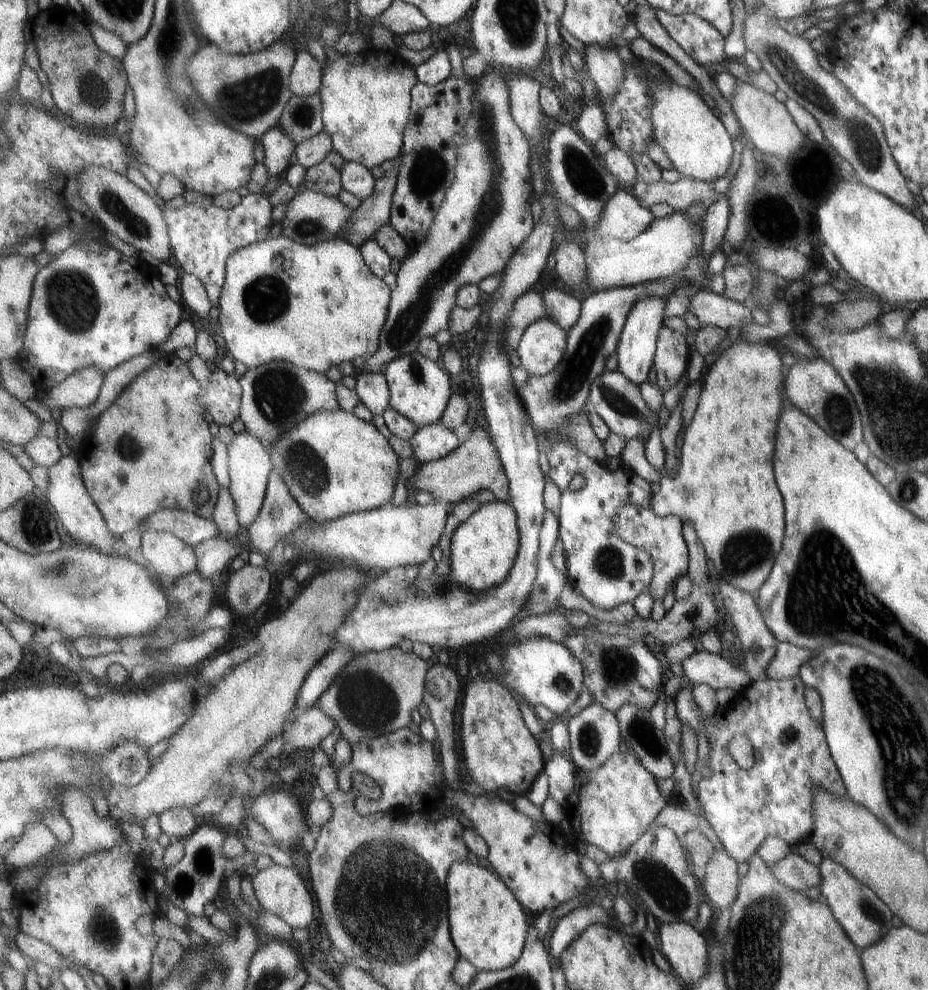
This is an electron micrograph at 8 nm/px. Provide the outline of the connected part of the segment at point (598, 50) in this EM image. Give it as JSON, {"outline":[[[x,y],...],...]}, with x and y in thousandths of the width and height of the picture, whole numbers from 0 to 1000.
{"outline":[[[631,46],[631,74],[641,83],[645,99],[661,101],[669,93],[669,85],[673,81],[673,64],[666,55],[665,48],[656,46]]]}

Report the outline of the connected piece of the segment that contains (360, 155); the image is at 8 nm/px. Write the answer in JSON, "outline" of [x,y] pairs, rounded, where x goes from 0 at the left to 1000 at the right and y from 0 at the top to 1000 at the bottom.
{"outline":[[[344,38],[346,46],[350,48],[355,61],[352,61],[352,73],[347,79],[348,93],[348,129],[359,139],[360,153],[365,154],[374,164],[392,167],[398,173],[404,168],[411,168],[413,164],[426,163],[434,154],[436,131],[444,119],[444,92],[452,79],[448,69],[445,69],[430,55],[423,52],[407,52],[394,47],[387,55],[365,55],[357,46],[350,45]]]}

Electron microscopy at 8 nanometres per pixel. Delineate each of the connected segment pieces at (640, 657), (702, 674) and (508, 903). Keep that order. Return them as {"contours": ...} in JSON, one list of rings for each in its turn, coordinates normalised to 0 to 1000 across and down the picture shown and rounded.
{"contours":[[[[631,633],[607,649],[629,673],[629,691],[642,710],[650,711],[661,720],[667,719],[673,711],[684,711],[689,715],[704,715],[710,699],[714,698],[714,673],[708,662],[699,657],[696,648],[680,646],[676,642],[654,642]]],[[[748,658],[744,664],[735,669],[739,687],[747,692],[764,693],[768,698],[786,695],[796,701],[808,693],[813,681],[805,680],[800,673],[792,673],[781,667],[777,661]]],[[[492,870],[485,879],[483,905],[487,949],[497,967],[523,982],[551,978],[563,968],[574,926],[534,881]]]]}

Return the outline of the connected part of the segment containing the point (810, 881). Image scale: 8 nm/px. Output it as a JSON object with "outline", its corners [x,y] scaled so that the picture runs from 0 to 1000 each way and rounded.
{"outline":[[[851,860],[842,871],[829,877],[839,893],[853,899],[867,902],[872,897],[883,896],[883,881],[880,876]]]}

